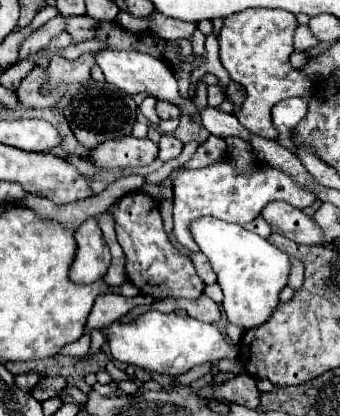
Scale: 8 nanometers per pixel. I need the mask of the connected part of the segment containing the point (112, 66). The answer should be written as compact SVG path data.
M103 50L95 55L96 64L102 68L106 82L112 86L118 86L120 90L126 90L128 94L138 94L138 92L150 92L156 100L166 100L172 104L178 104L182 110L182 116L190 116L194 110L194 102L184 102L184 98L178 94L178 84L174 78L172 68L150 54L144 54L138 50Z

